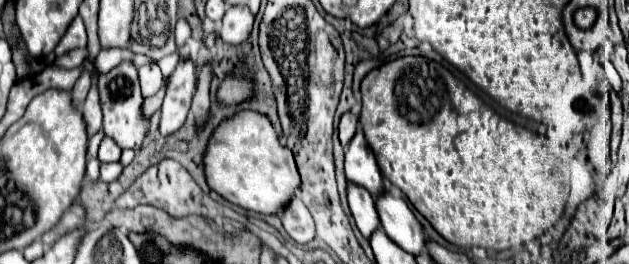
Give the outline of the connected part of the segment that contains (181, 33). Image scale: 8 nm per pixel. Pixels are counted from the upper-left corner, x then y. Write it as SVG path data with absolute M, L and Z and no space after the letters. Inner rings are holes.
M180 18L178 24L176 24L176 46L182 48L188 38L190 38L190 26L186 24L184 18Z

